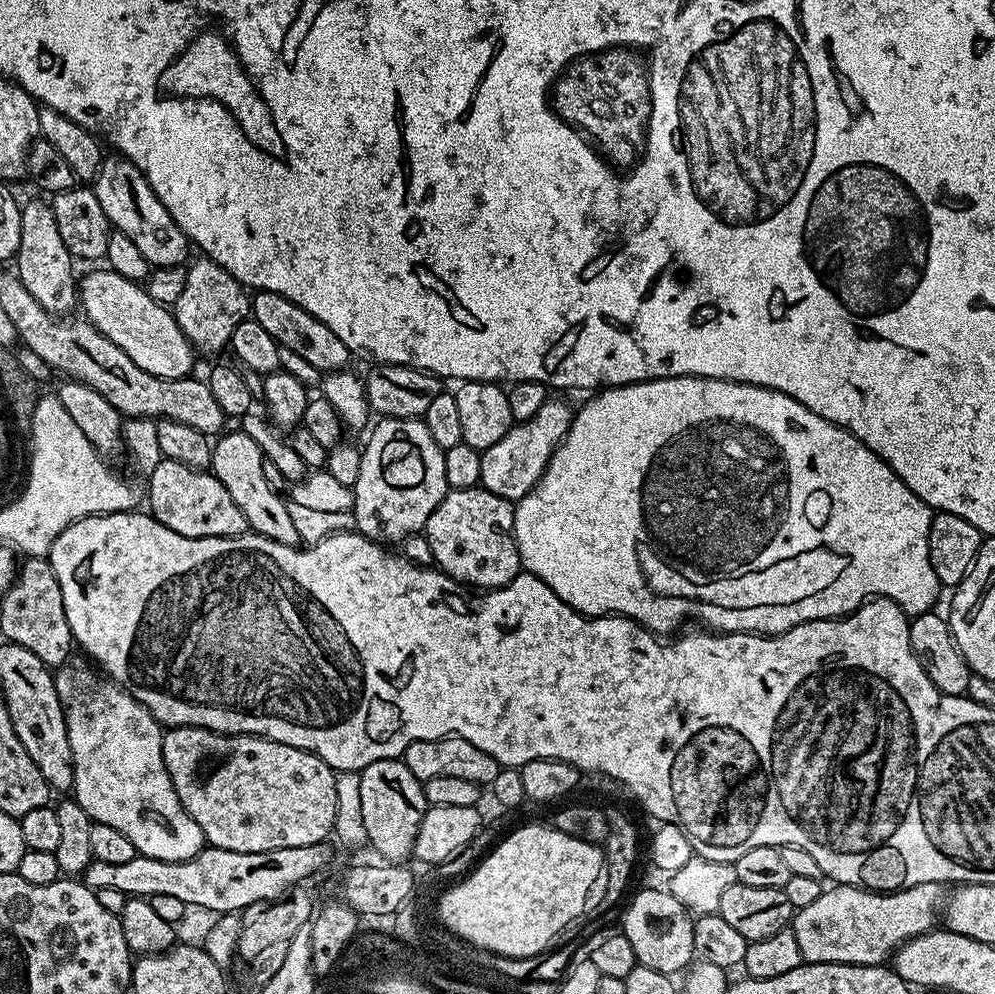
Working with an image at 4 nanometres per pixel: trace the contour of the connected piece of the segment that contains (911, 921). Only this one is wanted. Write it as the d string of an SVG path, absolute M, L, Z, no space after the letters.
M919 884L913 888L901 888L899 892L869 892L867 888L859 886L832 886L832 889L821 891L820 896L811 906L799 909L793 915L791 922L792 933L798 938L798 950L802 950L802 958L810 964L878 964L883 965L884 960L893 955L907 940L920 936L923 932L933 931L935 920L938 920L938 909L942 904L942 888L939 884Z

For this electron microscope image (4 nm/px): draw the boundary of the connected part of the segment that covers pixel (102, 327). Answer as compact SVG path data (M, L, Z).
M100 267L97 272L88 272L82 276L78 284L78 304L81 309L84 307L83 315L86 319L98 331L106 334L106 338L110 338L114 346L126 350L126 354L130 354L130 358L134 358L134 362L138 362L142 370L158 378L182 378L189 375L193 371L194 349L191 342L182 334L175 315L165 305L154 302L154 298L150 298L147 287L141 286L135 280L122 278L122 274L113 272L107 267Z

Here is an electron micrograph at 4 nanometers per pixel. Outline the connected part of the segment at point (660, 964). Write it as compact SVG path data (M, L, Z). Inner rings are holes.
M644 888L629 902L622 931L634 946L637 964L669 974L683 973L694 960L694 916L671 892L660 888Z

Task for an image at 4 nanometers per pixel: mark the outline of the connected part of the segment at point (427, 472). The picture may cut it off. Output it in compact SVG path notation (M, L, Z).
M381 417L372 430L366 446L362 448L361 470L354 483L354 498L351 512L356 516L355 531L375 540L381 546L396 546L407 536L423 533L430 514L442 502L448 491L446 482L445 449L440 448L427 430L423 419L390 419Z

